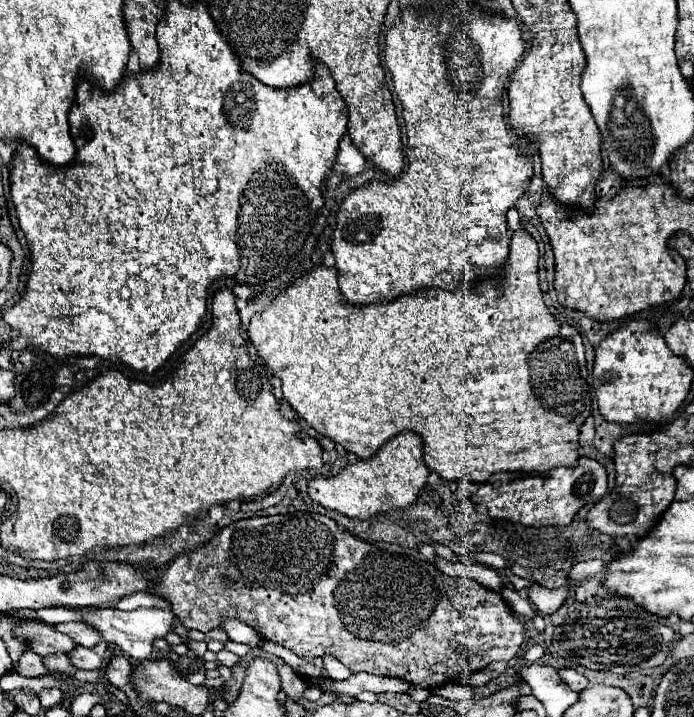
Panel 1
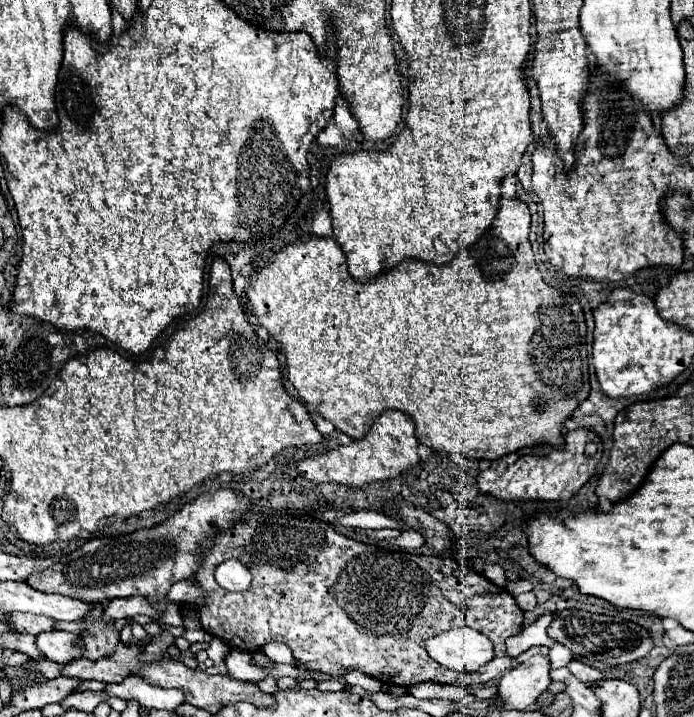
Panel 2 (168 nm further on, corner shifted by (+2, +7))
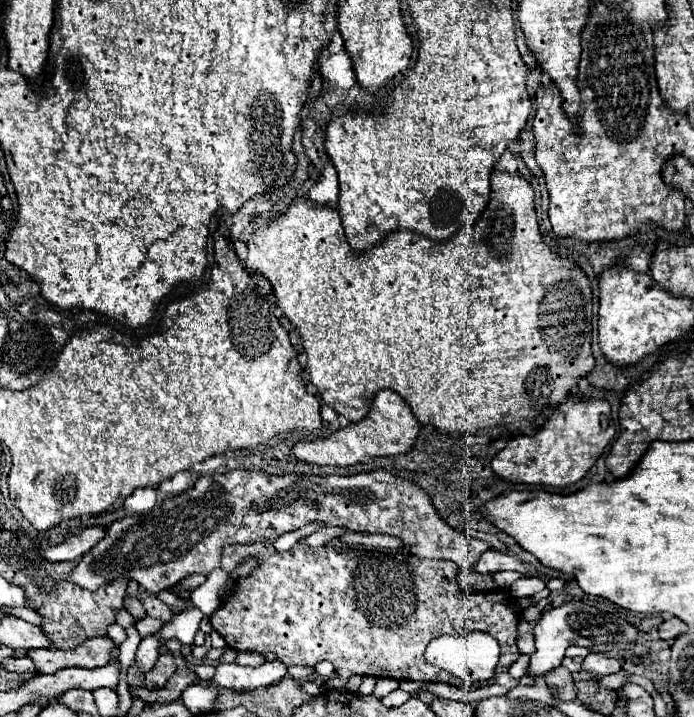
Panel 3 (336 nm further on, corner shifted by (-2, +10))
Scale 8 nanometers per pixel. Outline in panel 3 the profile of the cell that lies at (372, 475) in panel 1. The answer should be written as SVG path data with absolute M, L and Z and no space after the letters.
M380 390L372 402L372 412L364 420L360 420L356 424L348 424L346 428L334 432L326 440L298 442L292 450L292 454L306 464L354 466L360 462L368 462L372 458L398 456L398 454L408 452L418 438L418 430L420 430L420 424L414 418L406 400L392 390Z

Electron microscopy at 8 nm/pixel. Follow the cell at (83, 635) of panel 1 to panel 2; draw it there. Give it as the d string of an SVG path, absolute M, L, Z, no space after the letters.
M8 613L6 621L12 623L12 629L18 633L32 633L38 635L42 631L50 631L52 621L44 615L30 615L30 613Z

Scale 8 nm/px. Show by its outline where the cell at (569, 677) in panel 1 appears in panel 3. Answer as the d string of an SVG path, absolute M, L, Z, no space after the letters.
M590 653L582 662L582 670L592 674L614 674L620 670L620 662L616 658L606 658L600 654Z

